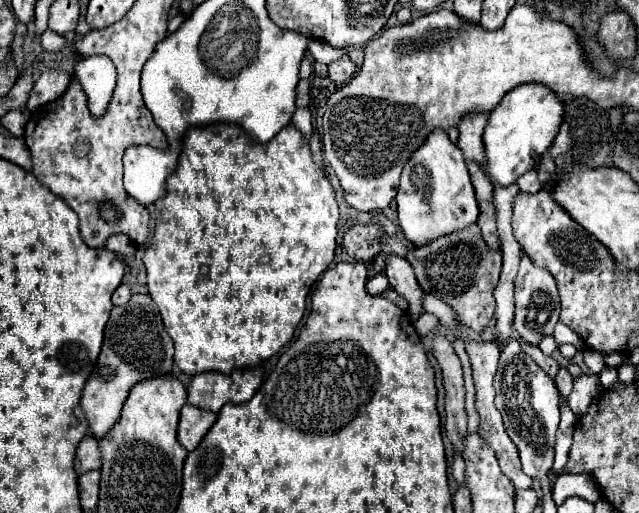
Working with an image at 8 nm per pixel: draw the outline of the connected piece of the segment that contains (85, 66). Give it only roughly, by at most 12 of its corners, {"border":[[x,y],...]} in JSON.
{"border":[[108,56],[82,58],[78,80],[92,112],[104,116],[116,86]]}

